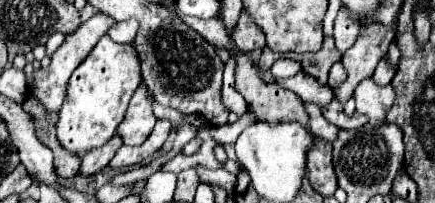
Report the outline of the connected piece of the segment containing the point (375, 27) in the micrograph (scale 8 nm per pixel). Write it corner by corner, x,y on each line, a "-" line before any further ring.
379,23
361,27
355,45
349,51
345,51
341,59
349,71
349,79
335,89
335,95
341,103
345,103
353,95
355,87
365,77
373,75
377,63
387,55
387,49
393,43
393,39
395,39
393,27
385,27

